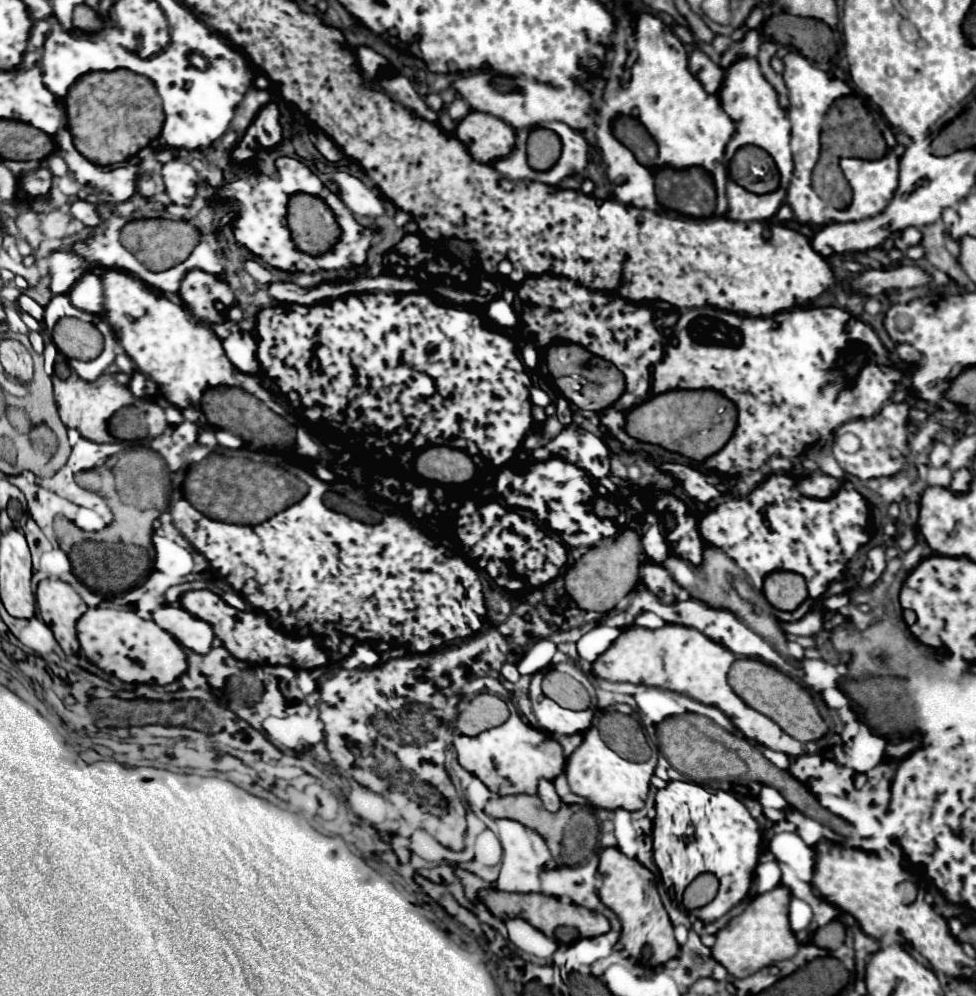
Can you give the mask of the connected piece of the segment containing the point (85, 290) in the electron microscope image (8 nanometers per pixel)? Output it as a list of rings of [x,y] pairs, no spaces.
[[[92,272],[84,274],[68,290],[68,298],[70,298],[72,306],[76,306],[84,312],[90,312],[90,314],[100,314],[102,312],[102,302],[104,302],[102,280]]]

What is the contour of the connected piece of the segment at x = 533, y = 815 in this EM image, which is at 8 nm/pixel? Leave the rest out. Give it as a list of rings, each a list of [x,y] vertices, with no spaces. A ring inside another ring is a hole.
[[[516,794],[516,796],[498,796],[490,798],[484,806],[484,812],[492,818],[508,818],[516,820],[534,832],[538,832],[544,838],[552,856],[556,862],[562,862],[560,858],[562,832],[564,824],[572,816],[570,806],[562,806],[560,812],[552,814],[542,806],[542,800],[538,796],[528,794]]]

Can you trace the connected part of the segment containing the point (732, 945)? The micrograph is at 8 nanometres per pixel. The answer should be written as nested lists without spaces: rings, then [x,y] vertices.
[[[776,886],[774,890],[756,896],[740,916],[732,918],[726,928],[716,934],[712,958],[720,962],[734,978],[746,978],[770,964],[792,958],[798,952],[798,940],[790,930],[788,904],[790,890],[786,886]]]

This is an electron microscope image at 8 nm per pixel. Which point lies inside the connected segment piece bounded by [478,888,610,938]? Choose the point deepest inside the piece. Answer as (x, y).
(545, 913)

